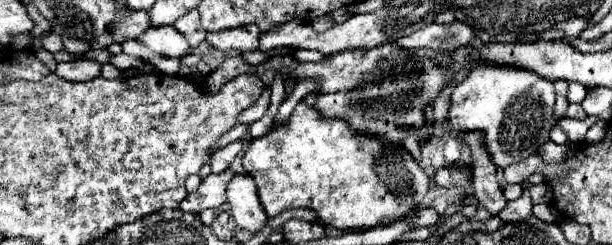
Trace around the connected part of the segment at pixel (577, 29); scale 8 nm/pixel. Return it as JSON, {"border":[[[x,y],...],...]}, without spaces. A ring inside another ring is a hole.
{"border":[[[571,16],[569,20],[563,20],[563,22],[559,22],[559,24],[553,24],[551,28],[563,30],[563,32],[565,32],[563,42],[569,42],[569,40],[573,40],[573,38],[581,38],[581,32],[589,26],[589,18],[591,18],[591,16]]]}

